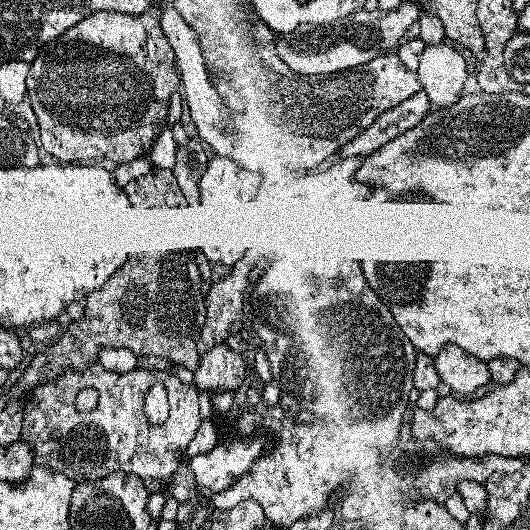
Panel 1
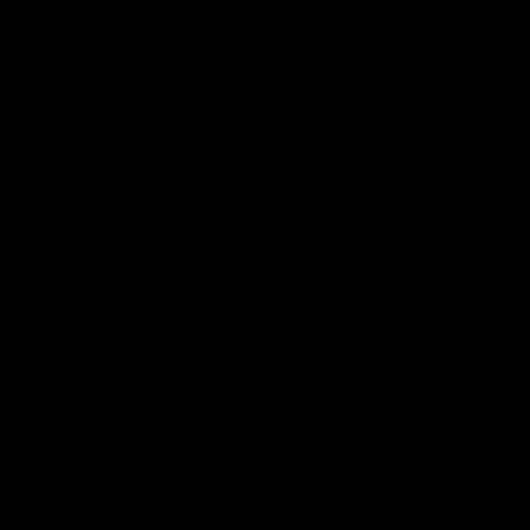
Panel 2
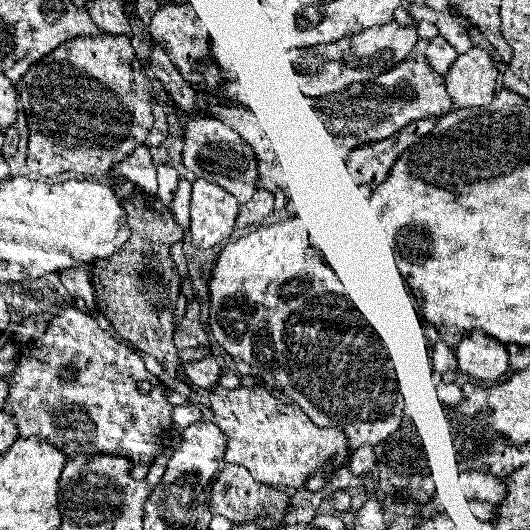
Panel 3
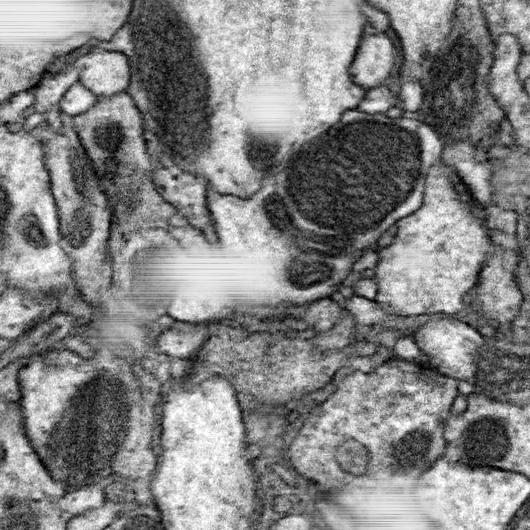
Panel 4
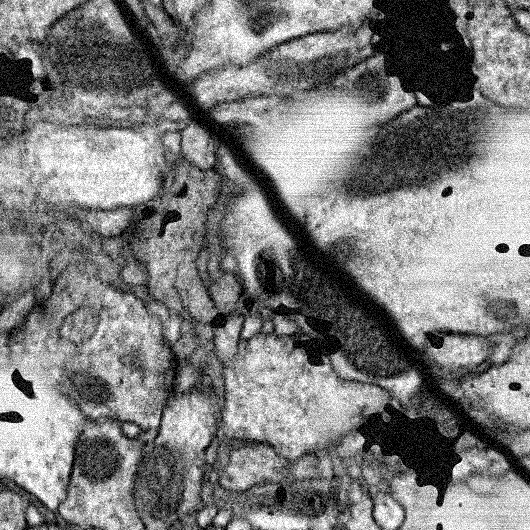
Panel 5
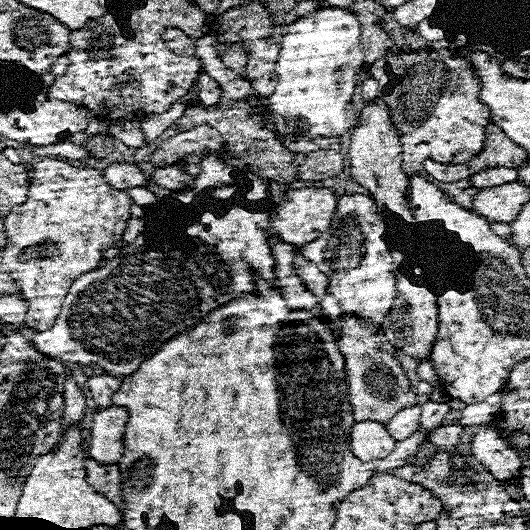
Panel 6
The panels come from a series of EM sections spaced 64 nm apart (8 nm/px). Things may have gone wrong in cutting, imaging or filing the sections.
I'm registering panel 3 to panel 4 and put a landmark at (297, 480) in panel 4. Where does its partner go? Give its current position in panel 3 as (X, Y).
(43, 316)

